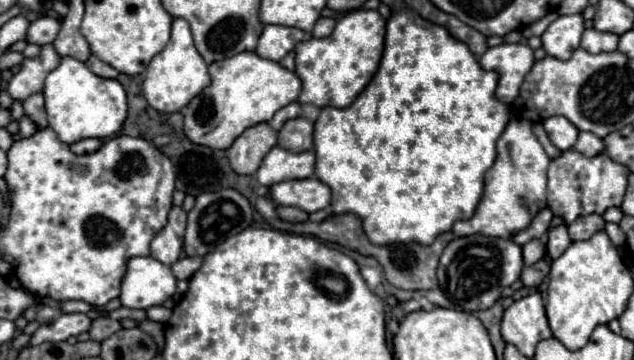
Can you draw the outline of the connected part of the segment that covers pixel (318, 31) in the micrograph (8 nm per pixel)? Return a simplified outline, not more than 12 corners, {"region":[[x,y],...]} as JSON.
{"region":[[321,17],[313,27],[313,37],[327,37],[335,19]]}

